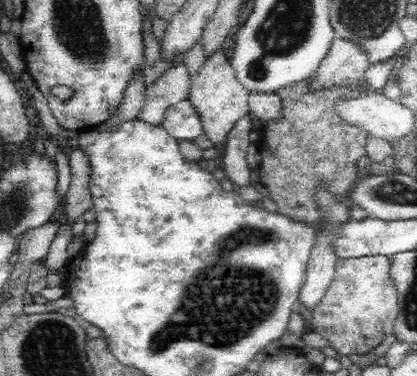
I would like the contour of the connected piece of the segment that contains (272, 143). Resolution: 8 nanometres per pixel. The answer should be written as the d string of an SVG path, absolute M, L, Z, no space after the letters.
M314 75L310 78L307 78L304 81L300 81L292 85L294 92L296 95L290 95L290 99L284 99L281 102L282 110L281 110L281 117L278 120L271 120L268 122L262 122L262 127L260 127L260 131L257 130L254 132L254 141L256 143L256 147L260 152L260 156L262 156L262 161L256 168L257 172L259 173L260 182L262 185L266 185L268 196L267 198L271 199L275 204L278 206L278 213L282 213L282 215L288 215L290 219L294 219L294 221L304 221L306 224L317 224L320 220L320 209L319 205L315 202L315 193L320 189L320 187L328 188L328 192L332 192L334 194L334 198L338 198L338 200L348 200L350 191L352 191L353 187L360 181L360 177L358 174L358 168L356 167L358 161L361 157L366 156L366 136L367 134L364 131L360 131L356 129L356 127L349 126L340 118L340 116L336 115L336 104L340 103L340 101L344 101L348 98L356 98L356 96L366 95L367 93L373 92L369 89L367 92L367 85L366 81L356 89L356 90L348 90L346 87L336 86L334 88L327 88L326 90L319 90L319 91L312 91L310 88L310 83L312 83L312 79L314 79Z

